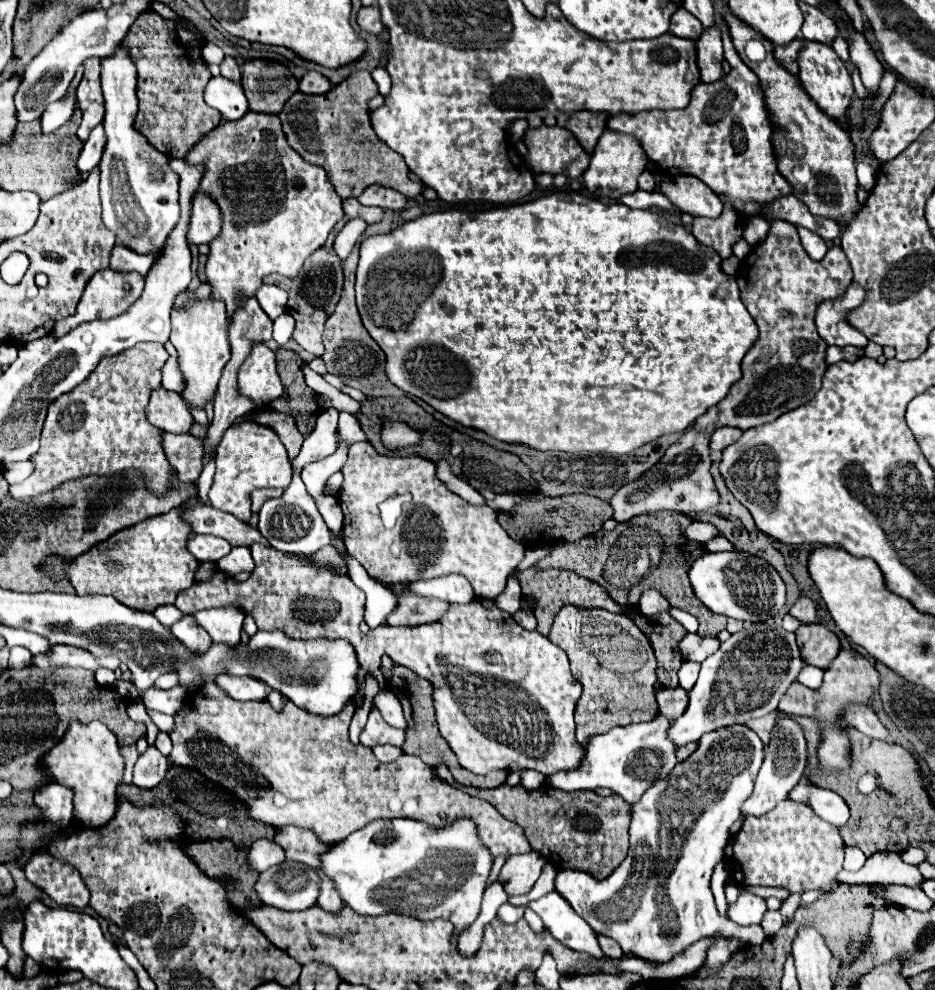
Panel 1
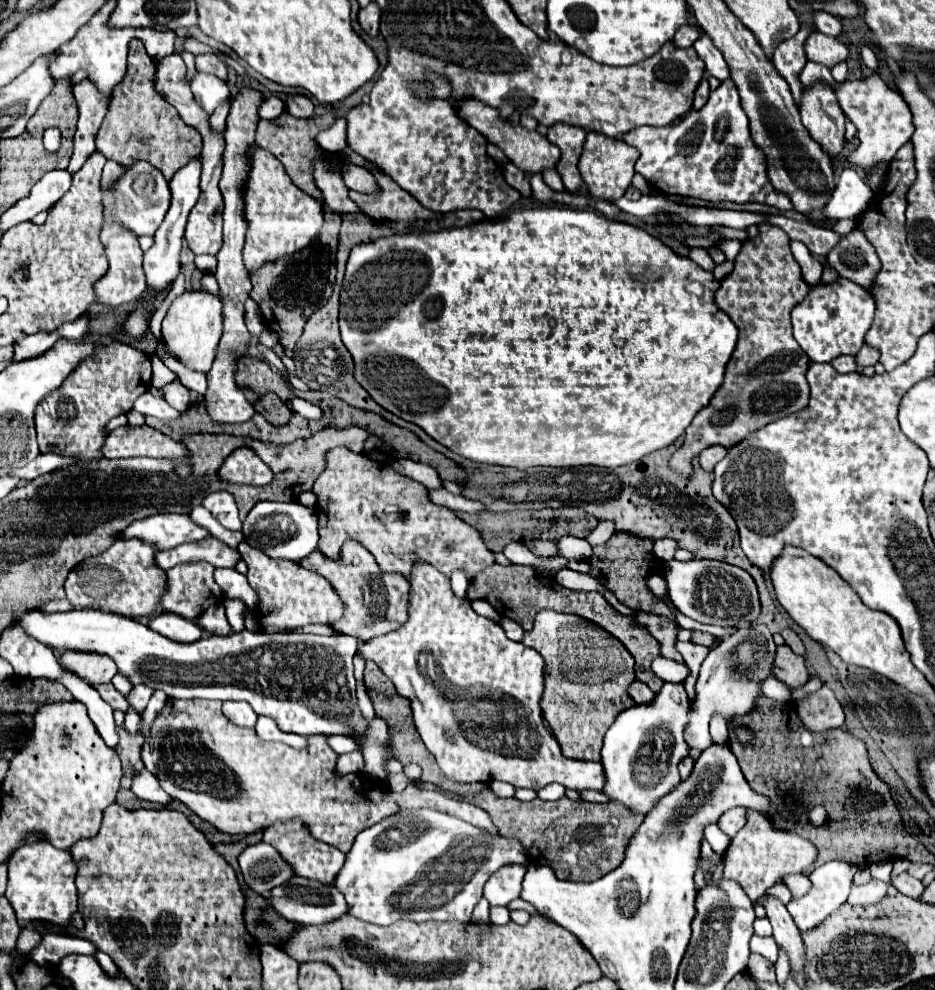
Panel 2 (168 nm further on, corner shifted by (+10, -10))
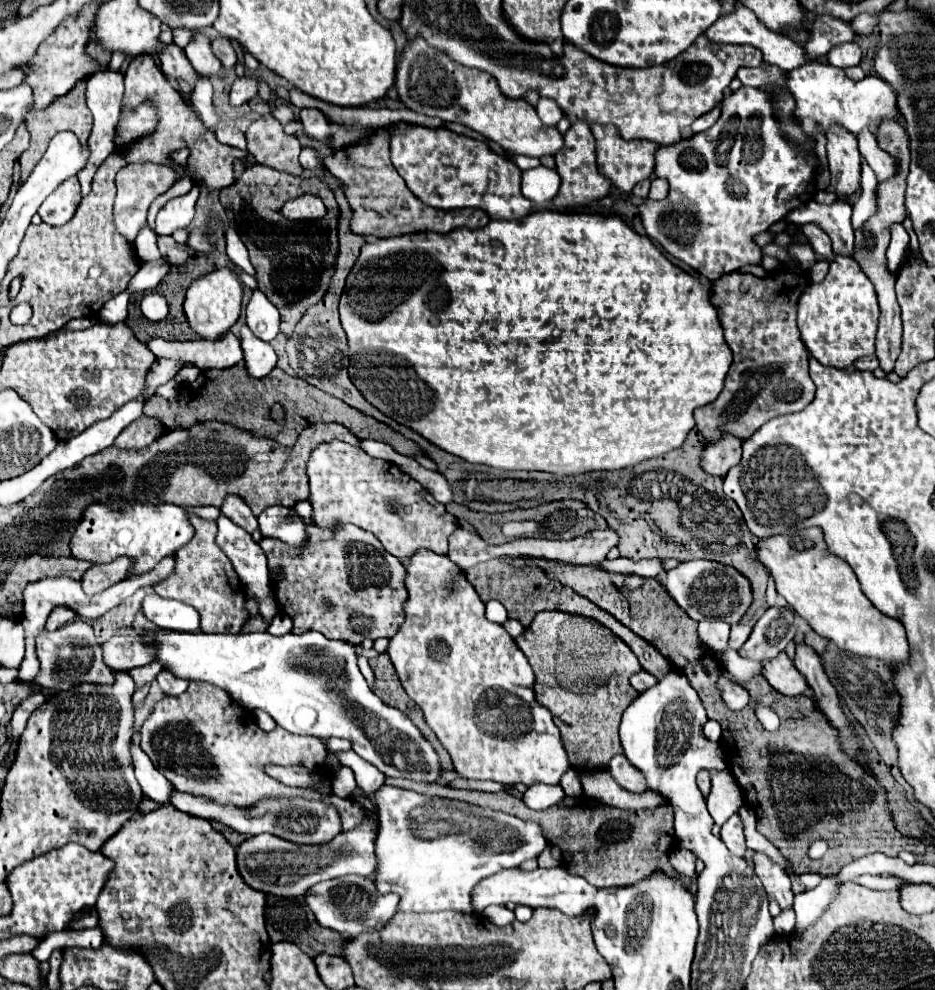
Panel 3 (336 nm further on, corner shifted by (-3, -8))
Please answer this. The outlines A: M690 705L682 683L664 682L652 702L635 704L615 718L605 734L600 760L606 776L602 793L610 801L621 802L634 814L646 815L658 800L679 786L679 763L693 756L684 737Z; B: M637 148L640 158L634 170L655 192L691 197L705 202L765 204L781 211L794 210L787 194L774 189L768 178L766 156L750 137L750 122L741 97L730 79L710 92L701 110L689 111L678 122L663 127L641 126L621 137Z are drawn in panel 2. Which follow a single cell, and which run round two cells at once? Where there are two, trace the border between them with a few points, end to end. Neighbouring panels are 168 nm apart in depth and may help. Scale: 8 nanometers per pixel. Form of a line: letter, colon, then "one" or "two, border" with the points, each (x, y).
A: one
B: one

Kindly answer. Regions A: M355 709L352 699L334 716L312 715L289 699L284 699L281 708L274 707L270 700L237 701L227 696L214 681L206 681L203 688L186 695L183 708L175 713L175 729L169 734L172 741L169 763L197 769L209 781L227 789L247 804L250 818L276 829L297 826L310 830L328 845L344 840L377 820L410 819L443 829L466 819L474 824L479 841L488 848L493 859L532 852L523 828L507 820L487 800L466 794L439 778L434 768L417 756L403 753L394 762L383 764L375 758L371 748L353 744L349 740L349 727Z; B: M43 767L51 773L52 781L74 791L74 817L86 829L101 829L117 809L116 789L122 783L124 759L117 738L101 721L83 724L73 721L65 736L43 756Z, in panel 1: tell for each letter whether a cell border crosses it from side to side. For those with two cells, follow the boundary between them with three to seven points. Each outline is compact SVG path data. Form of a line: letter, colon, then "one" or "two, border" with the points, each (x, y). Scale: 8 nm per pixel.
A: one
B: one

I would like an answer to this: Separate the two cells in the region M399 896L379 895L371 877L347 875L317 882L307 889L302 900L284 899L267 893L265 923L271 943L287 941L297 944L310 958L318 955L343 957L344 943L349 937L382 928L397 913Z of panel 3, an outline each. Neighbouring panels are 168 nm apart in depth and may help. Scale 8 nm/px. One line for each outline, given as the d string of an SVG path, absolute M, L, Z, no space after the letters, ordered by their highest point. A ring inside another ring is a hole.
M347 875L317 882L307 889L302 900L313 912L320 926L335 930L349 938L382 928L382 925L397 913L399 896L394 893L379 895L375 891L371 877Z
M267 893L265 923L271 943L287 941L297 944L302 952L305 952L312 959L322 954L343 957L344 943L347 942L348 938L342 933L320 926L315 920L313 912L308 909L303 900L284 899Z

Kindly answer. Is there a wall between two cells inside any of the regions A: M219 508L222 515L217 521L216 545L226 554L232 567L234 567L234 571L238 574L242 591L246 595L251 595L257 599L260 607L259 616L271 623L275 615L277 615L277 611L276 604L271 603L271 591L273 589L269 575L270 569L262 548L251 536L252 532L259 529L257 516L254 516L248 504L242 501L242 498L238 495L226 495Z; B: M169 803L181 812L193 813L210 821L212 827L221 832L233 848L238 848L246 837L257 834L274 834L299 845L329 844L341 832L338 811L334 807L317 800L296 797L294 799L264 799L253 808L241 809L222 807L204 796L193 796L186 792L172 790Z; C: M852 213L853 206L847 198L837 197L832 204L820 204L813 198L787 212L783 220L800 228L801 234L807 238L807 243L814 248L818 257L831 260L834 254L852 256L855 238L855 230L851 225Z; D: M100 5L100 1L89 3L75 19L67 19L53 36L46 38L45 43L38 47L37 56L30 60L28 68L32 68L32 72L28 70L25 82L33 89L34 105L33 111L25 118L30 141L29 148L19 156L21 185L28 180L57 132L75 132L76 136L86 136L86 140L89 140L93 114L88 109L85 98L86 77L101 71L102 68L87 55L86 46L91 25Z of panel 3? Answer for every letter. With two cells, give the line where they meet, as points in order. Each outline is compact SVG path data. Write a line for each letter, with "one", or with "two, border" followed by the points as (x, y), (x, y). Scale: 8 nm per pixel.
A: two, border (222, 515), (225, 515), (251, 534)
B: two, border (209, 820), (215, 819), (247, 836)
C: two, border (799, 227), (806, 223), (813, 223), (820, 228), (829, 238), (834, 253)
D: two, border (85, 79), (82, 78), (77, 81), (65, 93), (59, 95), (44, 107), (33, 109)

